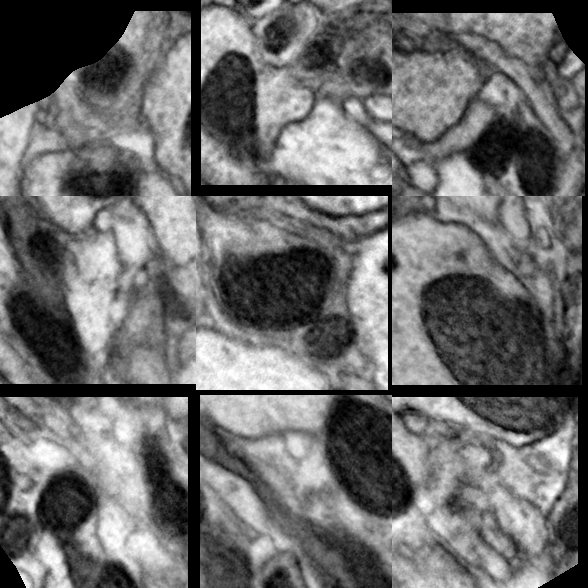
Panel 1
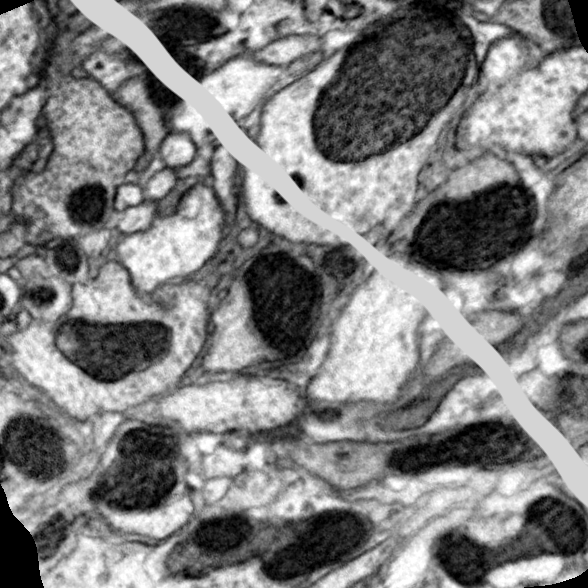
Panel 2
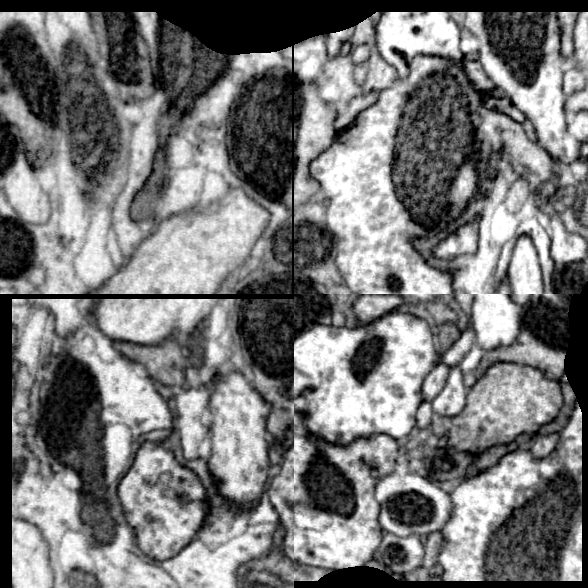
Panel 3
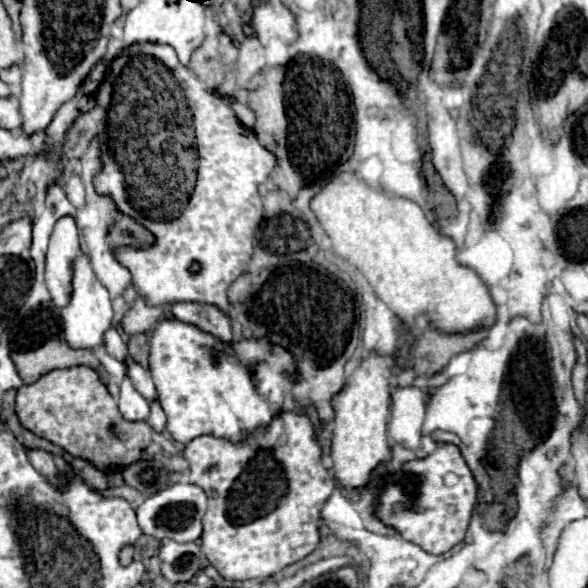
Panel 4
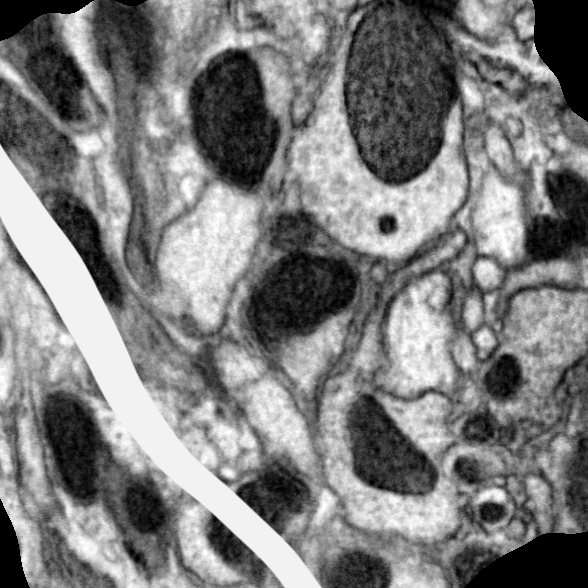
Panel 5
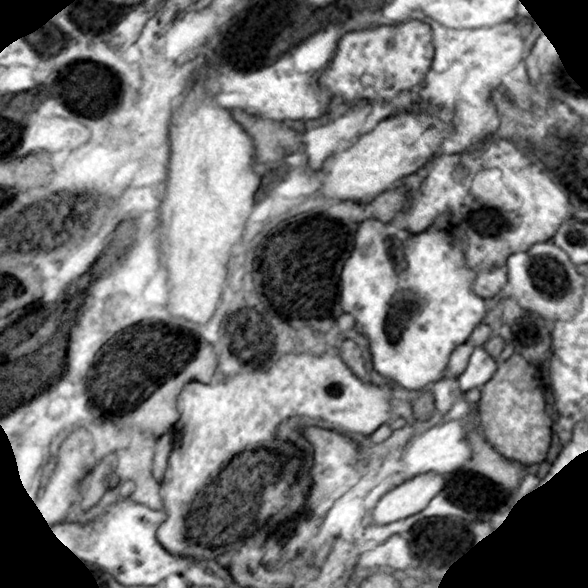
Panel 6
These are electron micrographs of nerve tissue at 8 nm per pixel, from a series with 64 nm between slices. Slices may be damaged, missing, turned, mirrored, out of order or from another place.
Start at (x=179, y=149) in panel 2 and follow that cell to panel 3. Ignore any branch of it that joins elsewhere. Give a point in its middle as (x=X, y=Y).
(x=453, y=355)

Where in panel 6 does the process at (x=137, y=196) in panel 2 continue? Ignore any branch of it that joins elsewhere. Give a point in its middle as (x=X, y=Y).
(x=482, y=365)

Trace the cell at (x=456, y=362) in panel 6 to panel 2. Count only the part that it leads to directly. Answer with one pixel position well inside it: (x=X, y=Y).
(x=165, y=181)

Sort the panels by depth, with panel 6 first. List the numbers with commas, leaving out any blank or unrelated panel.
6, 3, 4, 1, 5, 2

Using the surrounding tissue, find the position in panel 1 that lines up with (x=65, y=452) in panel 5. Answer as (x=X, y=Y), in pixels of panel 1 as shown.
(x=43, y=347)

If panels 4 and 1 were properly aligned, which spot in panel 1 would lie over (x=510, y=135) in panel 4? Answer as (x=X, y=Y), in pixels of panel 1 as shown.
(x=182, y=545)

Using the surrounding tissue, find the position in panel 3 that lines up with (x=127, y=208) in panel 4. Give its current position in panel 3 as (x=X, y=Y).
(x=460, y=219)

